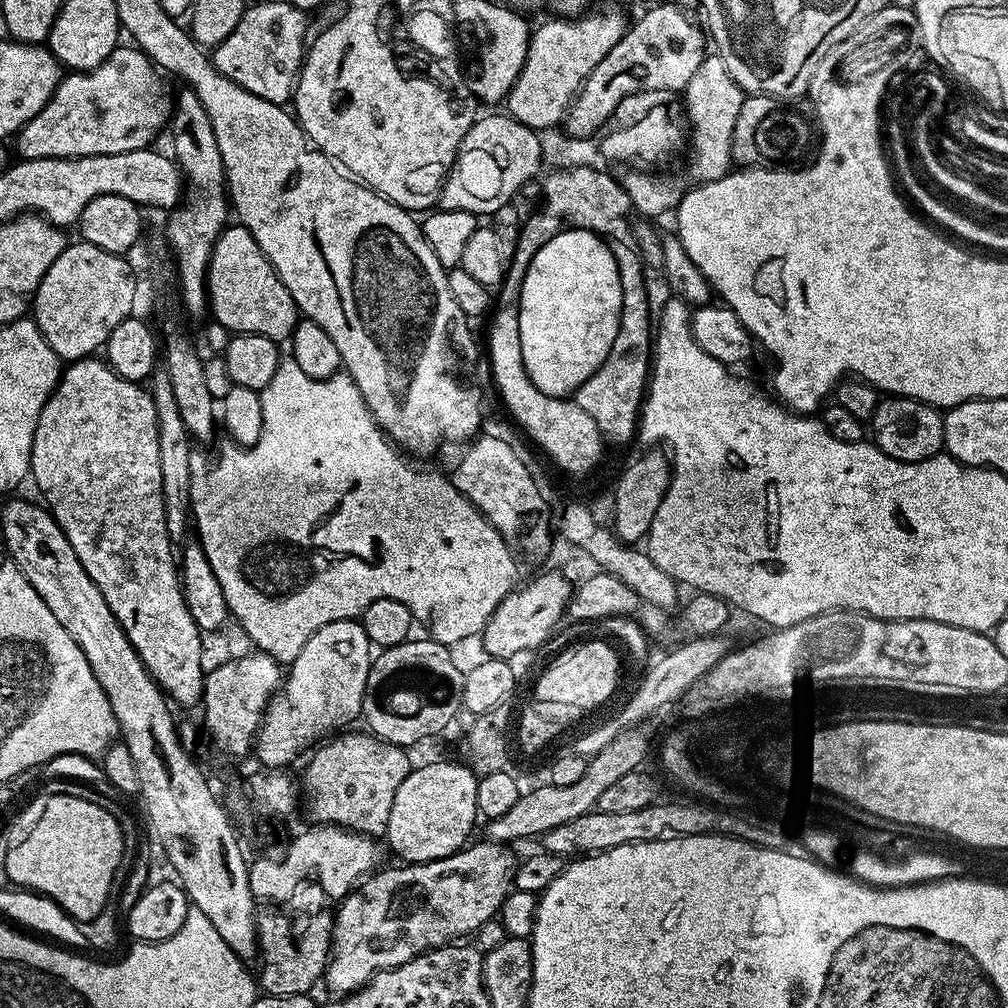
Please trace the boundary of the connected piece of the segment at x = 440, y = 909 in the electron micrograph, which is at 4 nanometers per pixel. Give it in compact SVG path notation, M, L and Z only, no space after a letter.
M469 843L453 856L441 860L425 864L405 863L400 866L404 868L377 870L343 897L339 901L340 909L334 912L332 951L328 969L322 977L329 990L336 992L332 994L357 992L374 974L397 968L423 952L443 948L464 938L460 936L471 937L480 929L482 922L493 919L503 906L504 899L513 891L518 856L507 844L483 843Z

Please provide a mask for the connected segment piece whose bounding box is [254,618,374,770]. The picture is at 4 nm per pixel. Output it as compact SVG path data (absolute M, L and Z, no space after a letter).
M359 619L330 622L318 629L306 642L306 646L300 648L298 658L294 658L287 669L282 687L268 701L268 708L264 711L264 721L260 723L254 741L254 756L264 763L261 765L268 770L287 769L289 767L287 764L295 756L303 757L309 749L319 745L325 738L347 729L351 725L348 724L351 720L359 721L364 711L366 682L372 669L373 659L374 645Z

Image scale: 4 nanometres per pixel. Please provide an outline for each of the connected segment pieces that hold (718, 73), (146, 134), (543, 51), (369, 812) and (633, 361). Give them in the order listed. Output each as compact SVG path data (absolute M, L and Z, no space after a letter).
M719 54L705 55L698 70L694 70L694 78L690 78L690 82L685 86L682 99L688 107L690 148L691 144L693 148L692 172L696 176L701 176L698 177L701 181L721 179L733 167L731 138L734 135L735 119L745 97L744 89L736 85Z
M118 46L97 68L89 72L72 72L65 75L52 97L26 122L16 133L14 143L20 151L20 160L37 160L38 158L74 158L75 156L97 156L98 154L122 154L130 150L149 147L152 139L165 130L174 108L174 100L164 89L160 81L161 73L139 47L124 48Z
M616 4L593 7L575 18L553 19L531 33L526 62L506 97L507 115L535 130L552 128L565 119L588 75L630 27L630 20Z
M364 730L352 731L333 735L307 757L309 760L304 768L302 800L308 803L308 812L316 819L313 821L350 828L363 836L380 838L388 830L394 794L398 794L398 786L402 786L414 764L408 761L404 753L407 751L401 745L388 744Z
M616 344L616 352L610 352L600 369L576 389L575 399L584 400L583 411L594 418L598 430L609 441L626 444L635 439L639 413L650 380L651 361L652 352L644 352L644 344Z

